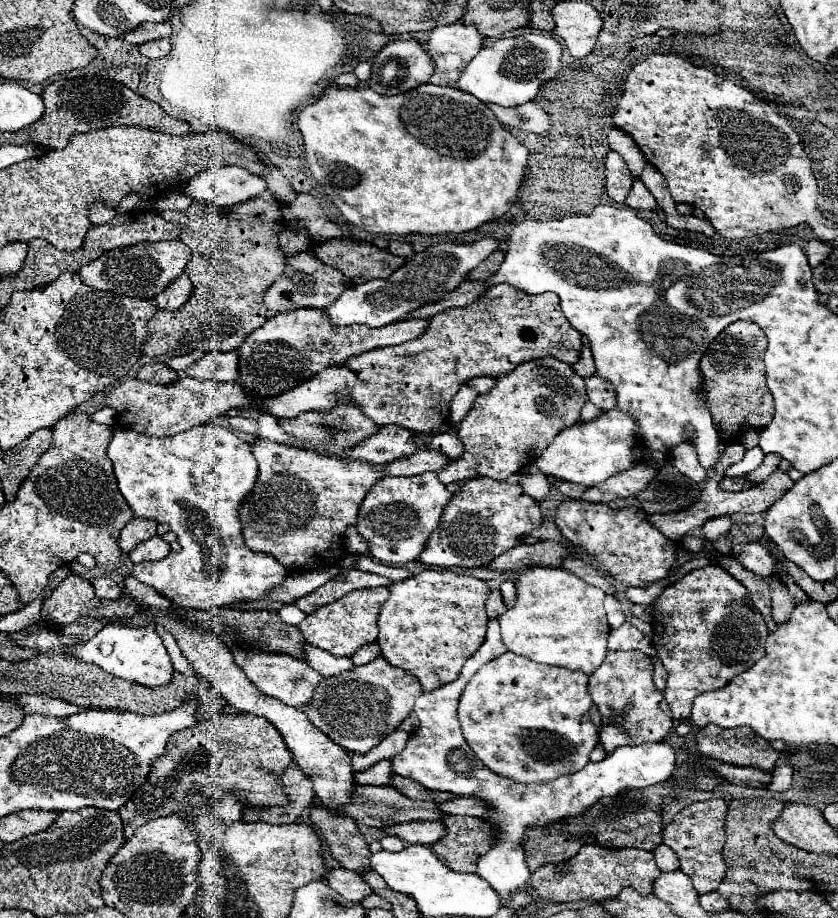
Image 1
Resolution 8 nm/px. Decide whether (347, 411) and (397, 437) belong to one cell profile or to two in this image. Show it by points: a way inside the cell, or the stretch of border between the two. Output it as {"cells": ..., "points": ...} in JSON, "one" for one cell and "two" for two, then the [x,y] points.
{"cells":"two","points":[[338,454],[346,448],[353,448],[360,444],[360,442],[364,442],[371,435],[377,434],[381,427]]}

